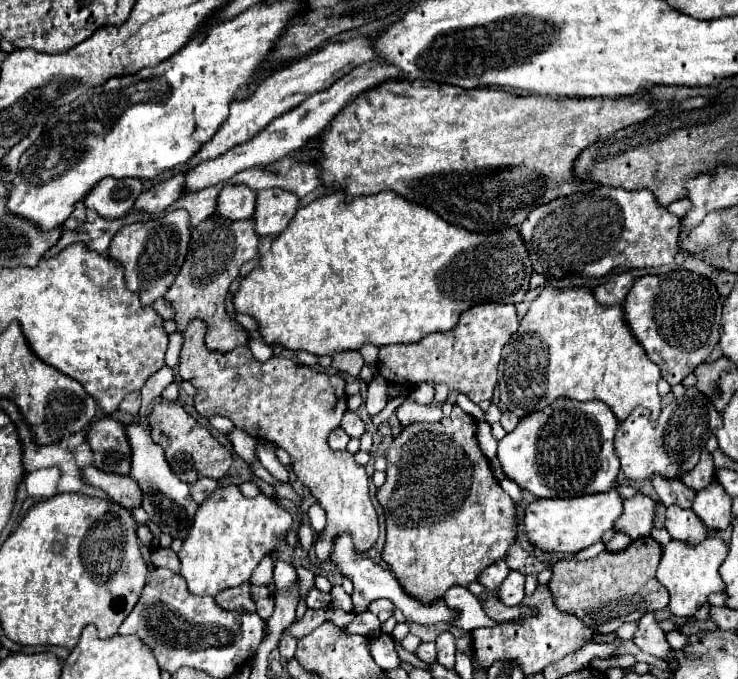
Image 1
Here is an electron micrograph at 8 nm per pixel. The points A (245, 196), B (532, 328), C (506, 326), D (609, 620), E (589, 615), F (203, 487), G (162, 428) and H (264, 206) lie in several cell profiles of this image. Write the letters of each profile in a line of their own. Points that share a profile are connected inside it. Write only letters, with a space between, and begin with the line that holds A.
A
B
C
D E
F
G
H

